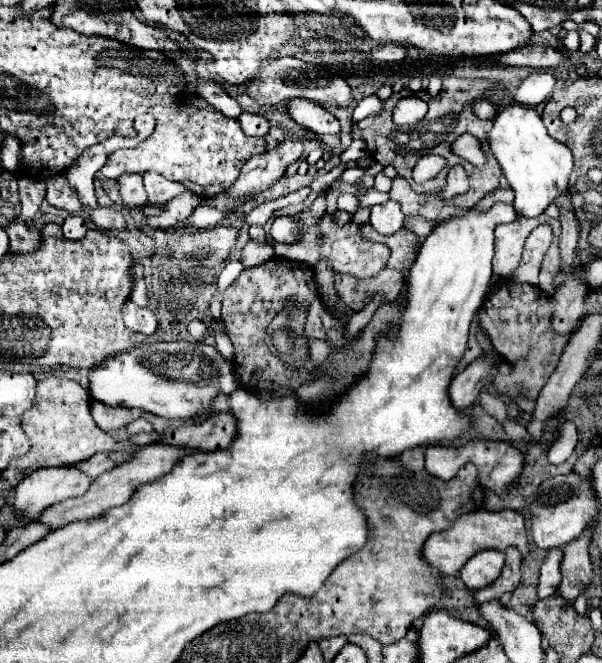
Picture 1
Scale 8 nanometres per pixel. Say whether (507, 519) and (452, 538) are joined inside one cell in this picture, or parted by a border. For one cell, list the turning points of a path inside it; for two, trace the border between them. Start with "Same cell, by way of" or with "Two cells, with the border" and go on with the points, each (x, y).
Same cell, by way of (480, 533)

